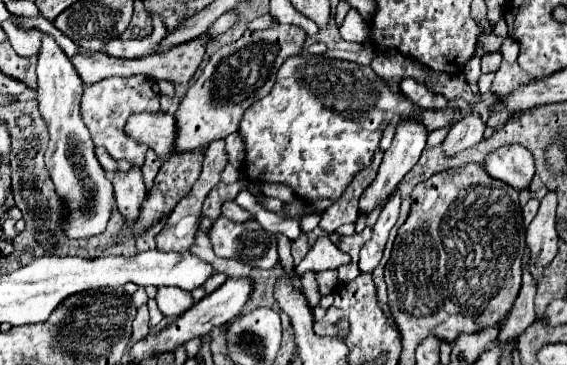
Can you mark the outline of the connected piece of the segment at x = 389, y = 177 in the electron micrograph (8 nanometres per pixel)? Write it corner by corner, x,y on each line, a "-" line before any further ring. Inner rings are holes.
408,118
406,122
398,122
396,126
396,134
394,134
394,140
392,140
392,146
386,150
384,154
384,160
380,164
380,170
378,170
378,176
374,178
374,182
370,184
370,188
366,190
366,194
360,198
360,210
362,212
370,212
378,202
386,200
394,190
396,186
402,182
402,178
410,172
410,168
418,162
424,146
426,146
426,140
428,140
428,134
426,134
426,126
422,126
422,122
418,122
418,118

